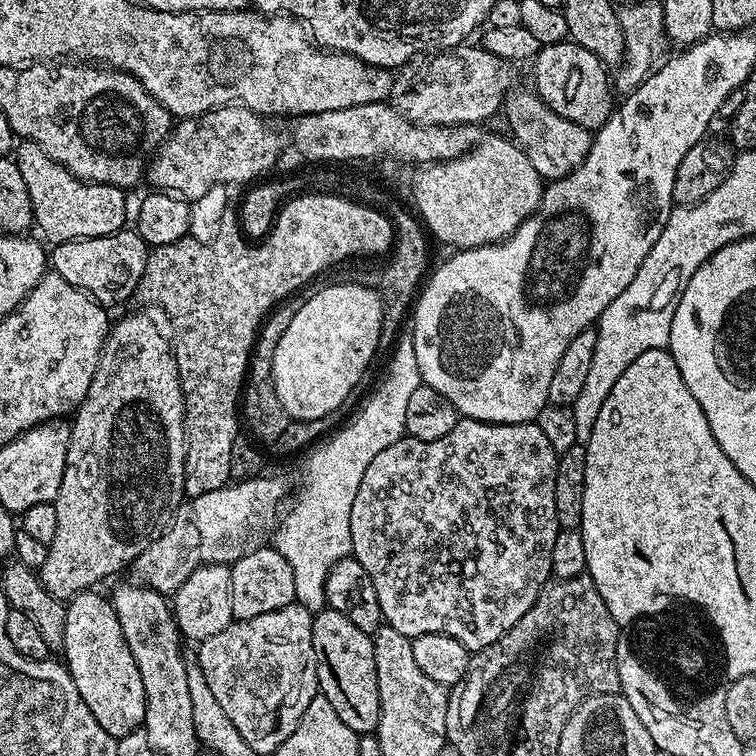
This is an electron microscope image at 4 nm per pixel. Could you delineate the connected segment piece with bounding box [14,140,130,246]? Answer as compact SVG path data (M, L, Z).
M20 140L14 148L14 159L18 166L18 171L22 173L22 182L26 182L26 190L30 194L30 206L32 207L32 218L35 227L40 227L39 235L43 237L49 245L55 246L62 242L71 240L81 240L82 238L102 238L106 234L114 234L125 227L124 219L129 219L130 208L124 201L125 189L115 188L109 184L92 184L89 180L79 180L70 170L66 170L42 146L38 146L29 140Z

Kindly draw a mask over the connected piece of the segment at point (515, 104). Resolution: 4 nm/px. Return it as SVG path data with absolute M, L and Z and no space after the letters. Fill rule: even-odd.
M535 91L508 92L503 101L502 116L503 114L508 119L507 131L511 139L520 145L526 158L530 158L530 166L538 170L541 180L560 180L571 174L578 166L582 166L582 162L586 162L586 154L590 154L590 146L594 139L593 133L578 126L578 122L570 122L554 114L554 110L547 108Z

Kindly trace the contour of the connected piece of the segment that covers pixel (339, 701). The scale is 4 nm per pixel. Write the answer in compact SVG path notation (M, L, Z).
M325 606L313 615L312 641L319 695L324 696L330 706L334 706L338 718L342 718L350 730L357 734L375 733L380 717L380 699L372 636L358 630L358 626L354 626L346 614L338 614L338 610Z

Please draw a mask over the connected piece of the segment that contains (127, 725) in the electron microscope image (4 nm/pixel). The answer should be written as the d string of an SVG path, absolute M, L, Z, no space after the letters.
M96 590L80 592L67 601L62 660L72 675L74 686L78 686L78 694L82 694L82 702L86 702L86 706L90 706L90 714L98 718L98 726L102 726L106 734L119 738L137 731L143 725L146 690L142 690L142 674L138 674L138 666L134 663L134 654L130 654L130 646L126 646L126 638L122 634L122 626L118 622L118 614L111 599L107 595L99 596L98 593Z

